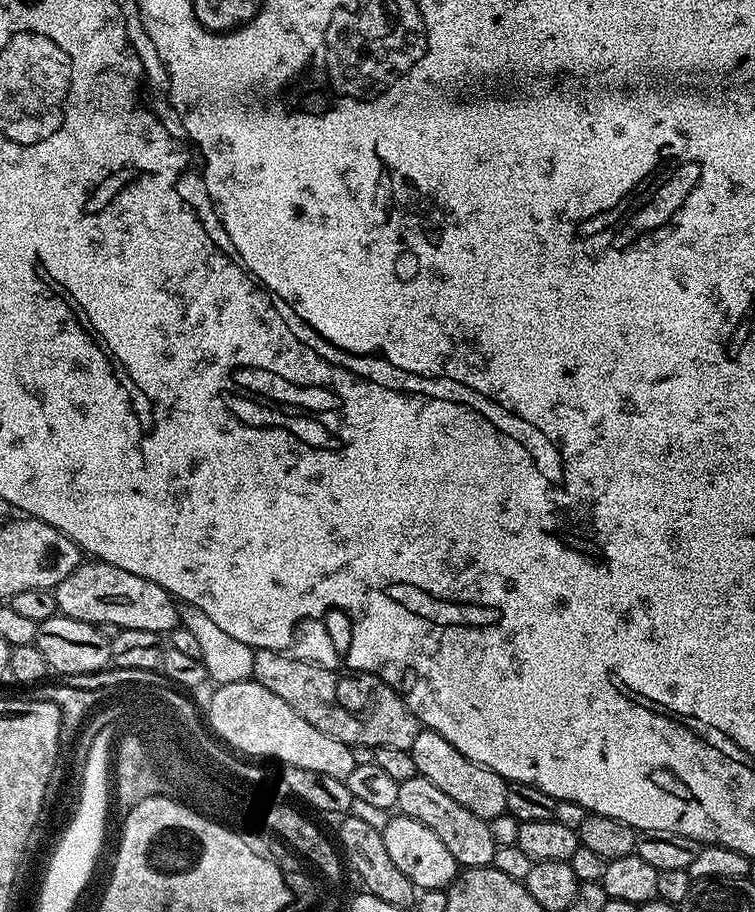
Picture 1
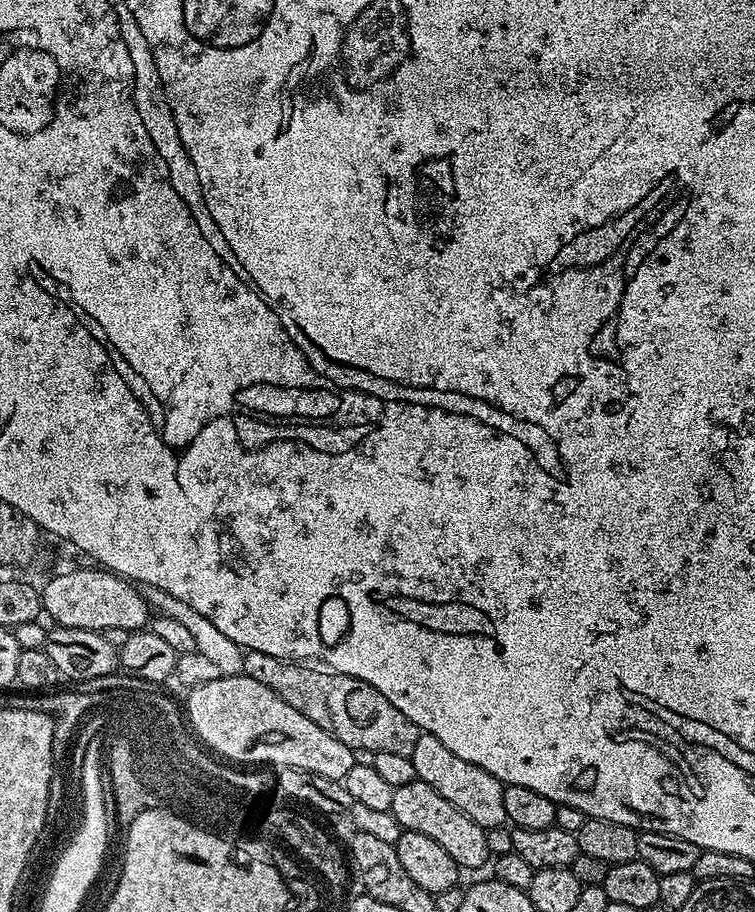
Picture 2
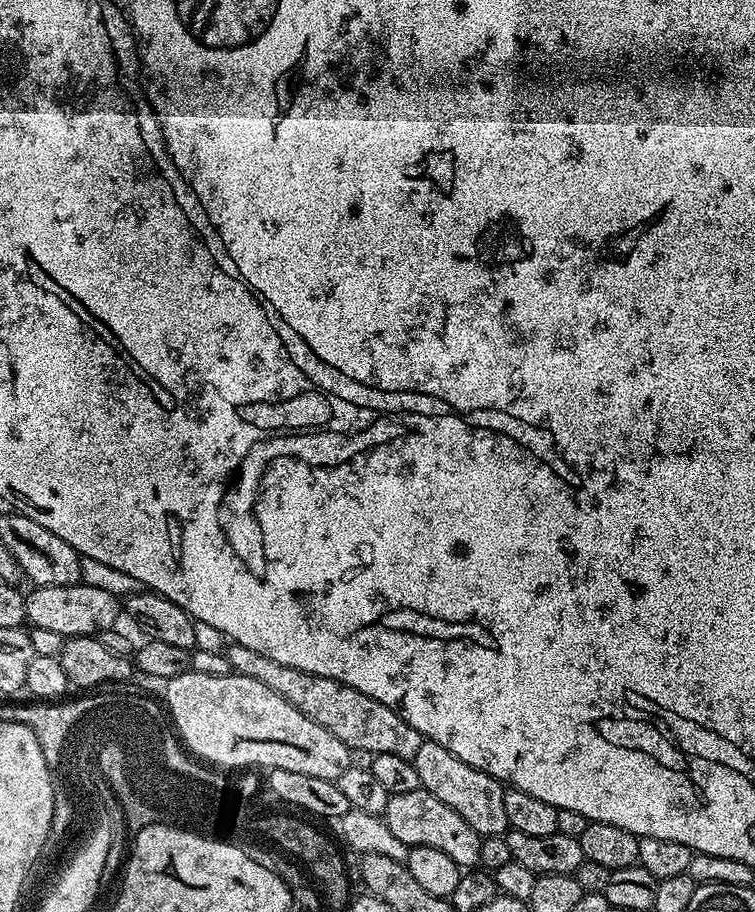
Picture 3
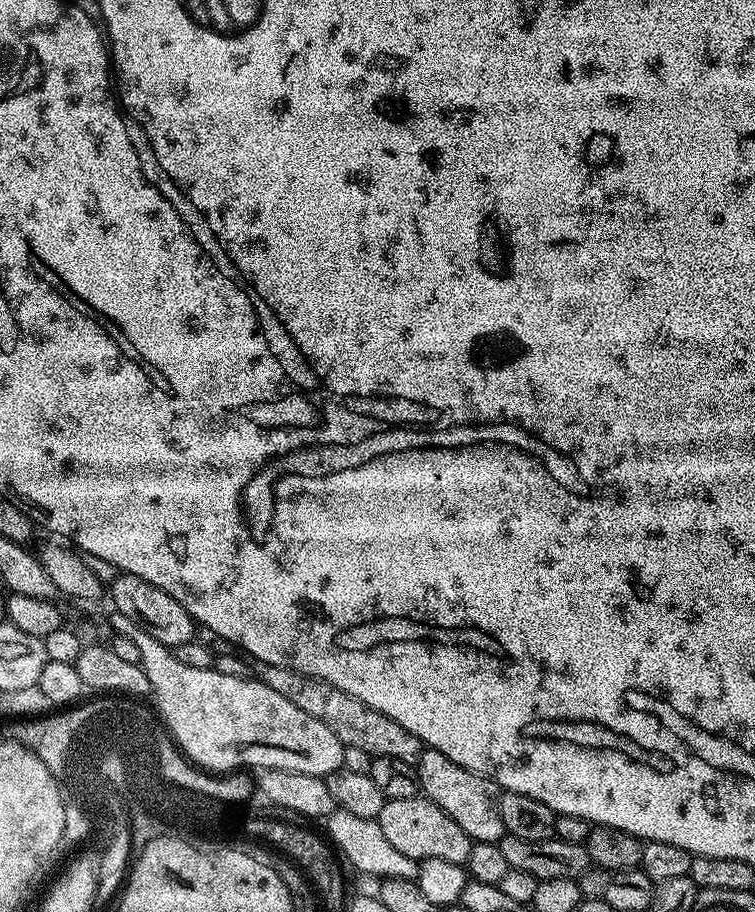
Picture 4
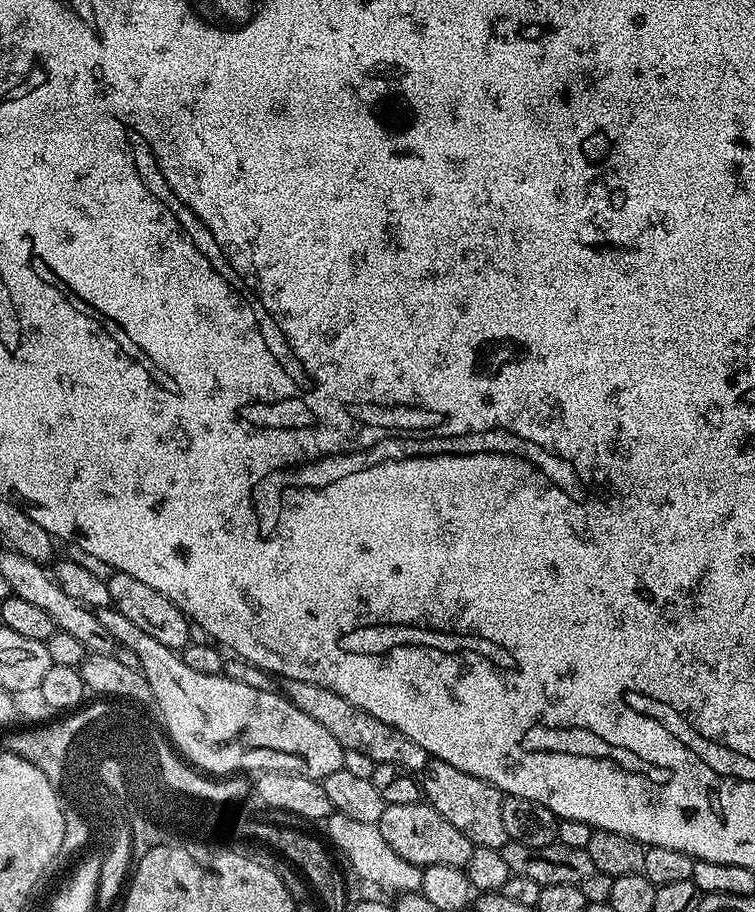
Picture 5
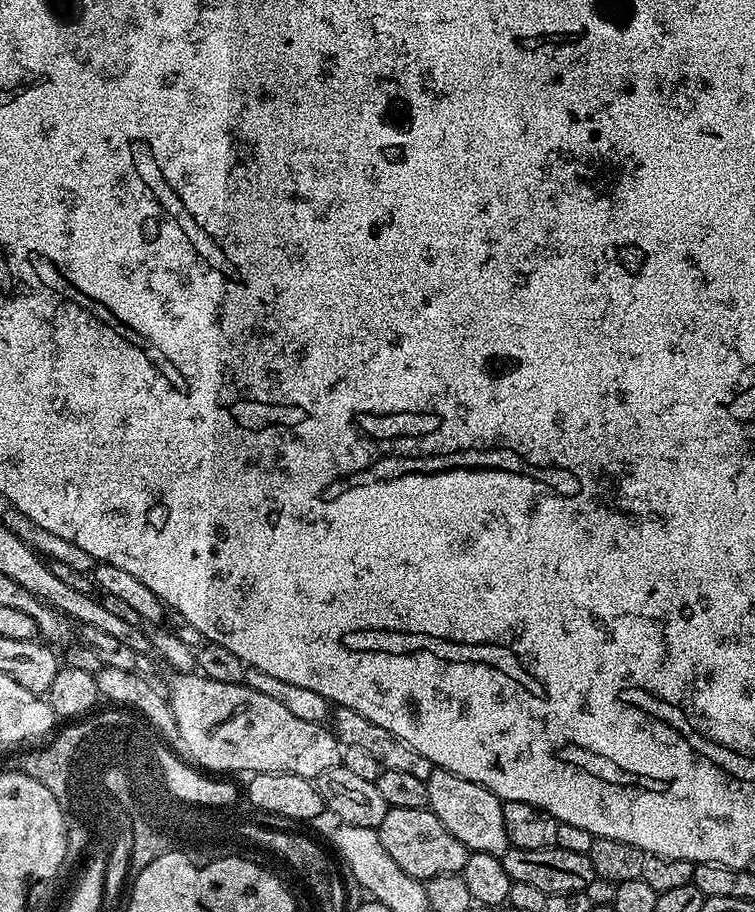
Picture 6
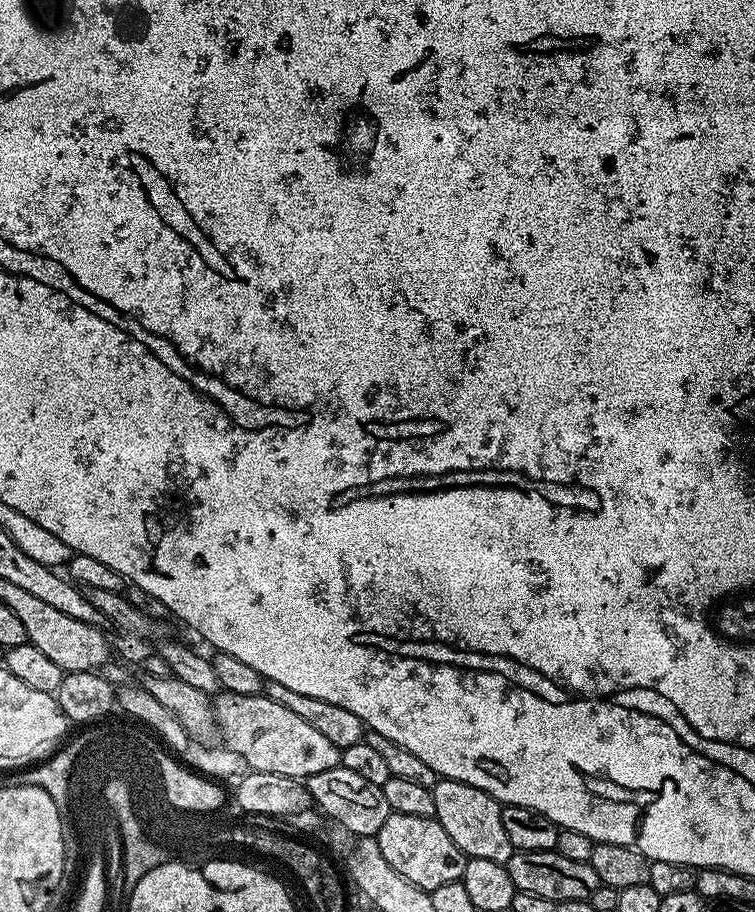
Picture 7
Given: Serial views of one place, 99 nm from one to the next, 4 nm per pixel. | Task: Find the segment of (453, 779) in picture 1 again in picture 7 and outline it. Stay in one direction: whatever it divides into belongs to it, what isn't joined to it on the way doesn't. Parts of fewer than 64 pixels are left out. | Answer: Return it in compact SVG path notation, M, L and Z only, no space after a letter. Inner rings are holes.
M437 779L433 786L435 820L454 838L454 846L462 850L469 858L487 858L489 862L507 865L513 854L510 837L502 826L502 805L486 790L478 790L478 786L470 786L466 782L457 780Z

